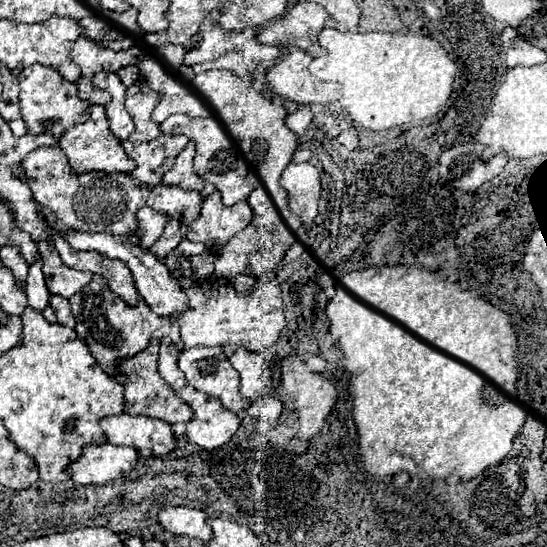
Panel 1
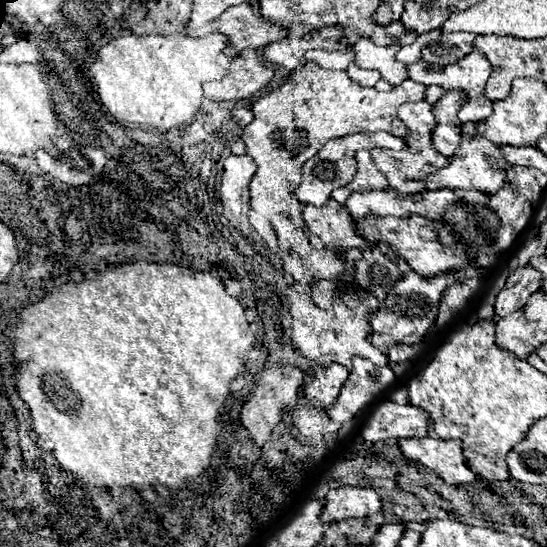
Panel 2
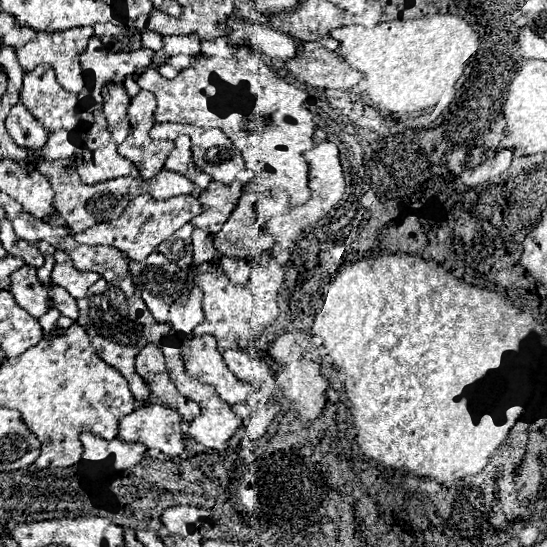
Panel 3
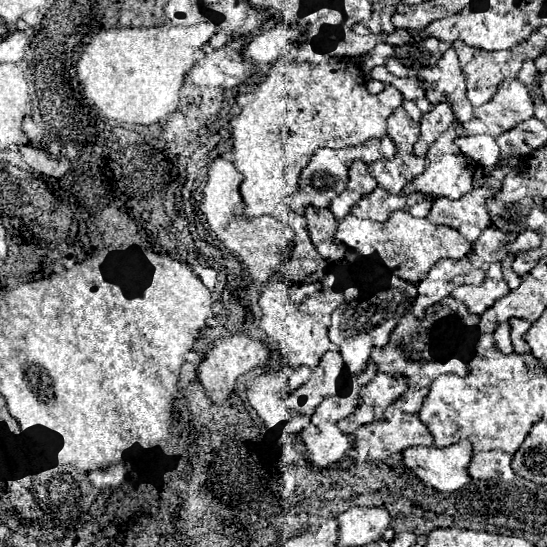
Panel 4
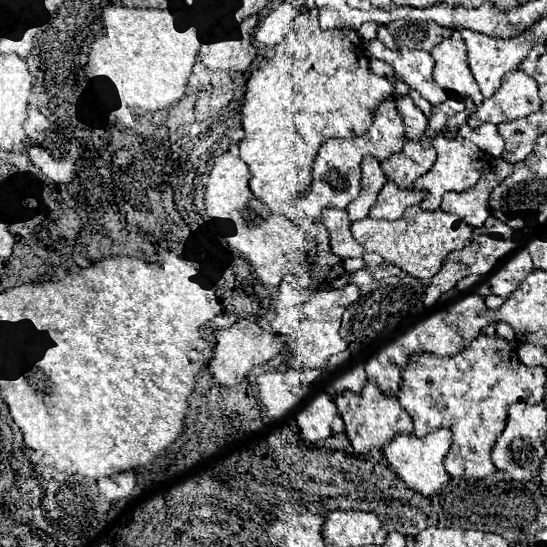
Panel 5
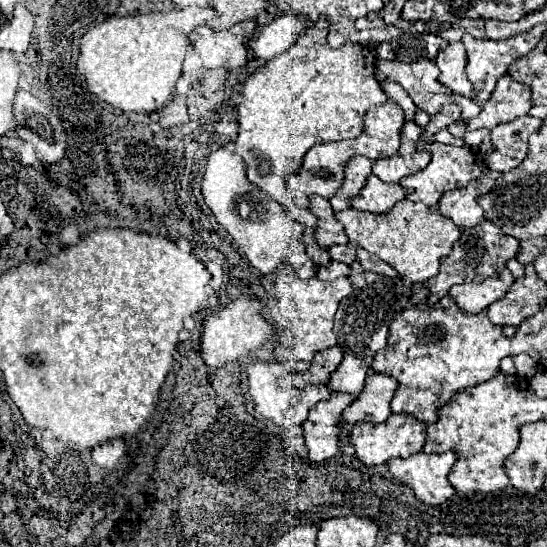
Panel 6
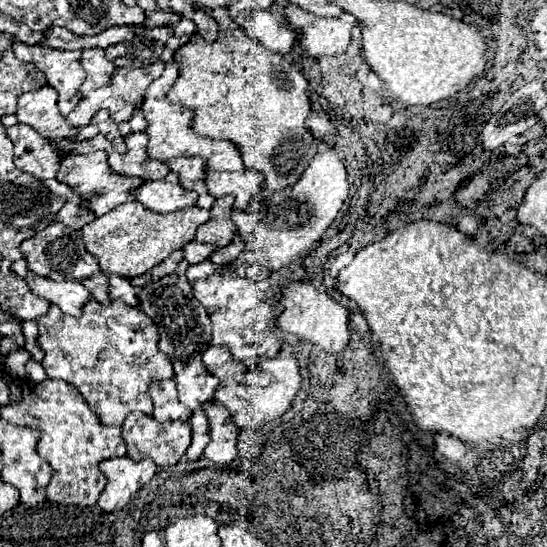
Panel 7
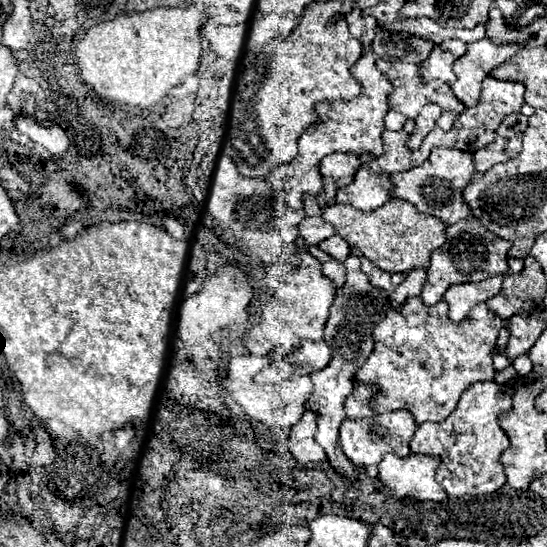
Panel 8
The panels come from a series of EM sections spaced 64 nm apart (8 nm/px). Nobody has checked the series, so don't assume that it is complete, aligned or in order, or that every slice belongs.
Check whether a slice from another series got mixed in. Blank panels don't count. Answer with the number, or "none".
none

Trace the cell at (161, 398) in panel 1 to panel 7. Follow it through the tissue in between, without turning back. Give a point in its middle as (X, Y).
(163, 397)

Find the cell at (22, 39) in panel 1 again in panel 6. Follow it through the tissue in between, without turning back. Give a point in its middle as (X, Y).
(488, 60)

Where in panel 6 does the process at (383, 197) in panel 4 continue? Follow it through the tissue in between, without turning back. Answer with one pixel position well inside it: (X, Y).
(377, 197)

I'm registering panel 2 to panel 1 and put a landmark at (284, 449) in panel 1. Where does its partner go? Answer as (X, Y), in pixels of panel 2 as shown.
(292, 468)

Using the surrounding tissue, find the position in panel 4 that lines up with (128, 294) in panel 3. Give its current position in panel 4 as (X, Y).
(420, 313)

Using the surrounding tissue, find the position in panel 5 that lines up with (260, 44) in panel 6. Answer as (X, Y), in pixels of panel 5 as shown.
(263, 34)

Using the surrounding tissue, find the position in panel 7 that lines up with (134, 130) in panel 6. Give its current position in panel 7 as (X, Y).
(412, 127)

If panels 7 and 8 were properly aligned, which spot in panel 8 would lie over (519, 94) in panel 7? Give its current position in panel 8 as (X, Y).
(43, 98)

